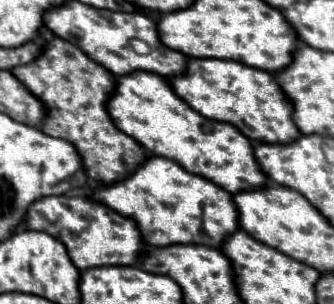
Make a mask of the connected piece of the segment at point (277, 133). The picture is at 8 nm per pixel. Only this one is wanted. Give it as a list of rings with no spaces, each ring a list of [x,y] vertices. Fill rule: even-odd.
[[[189,59],[187,71],[181,77],[173,77],[171,85],[175,93],[197,113],[207,119],[235,125],[255,143],[287,145],[303,135],[293,123],[293,103],[275,81],[275,75],[269,71],[253,69],[237,61]]]

